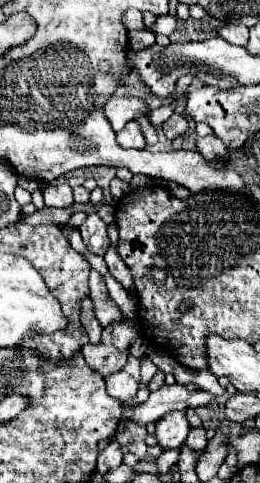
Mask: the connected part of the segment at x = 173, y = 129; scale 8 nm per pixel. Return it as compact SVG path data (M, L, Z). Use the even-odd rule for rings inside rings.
M174 113L174 115L162 125L162 129L164 129L166 137L172 141L172 139L176 139L176 137L180 137L180 135L186 133L186 129L188 129L188 121L186 121L184 115Z

